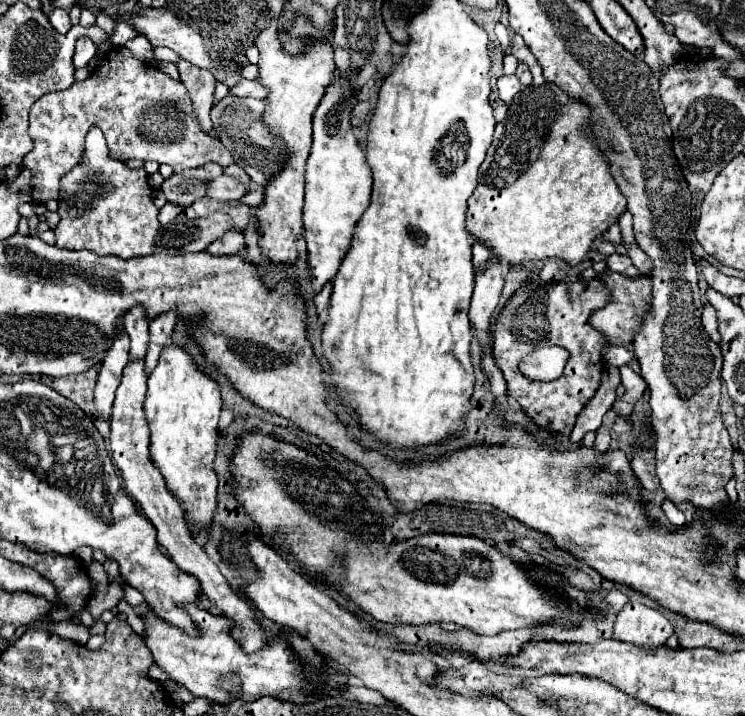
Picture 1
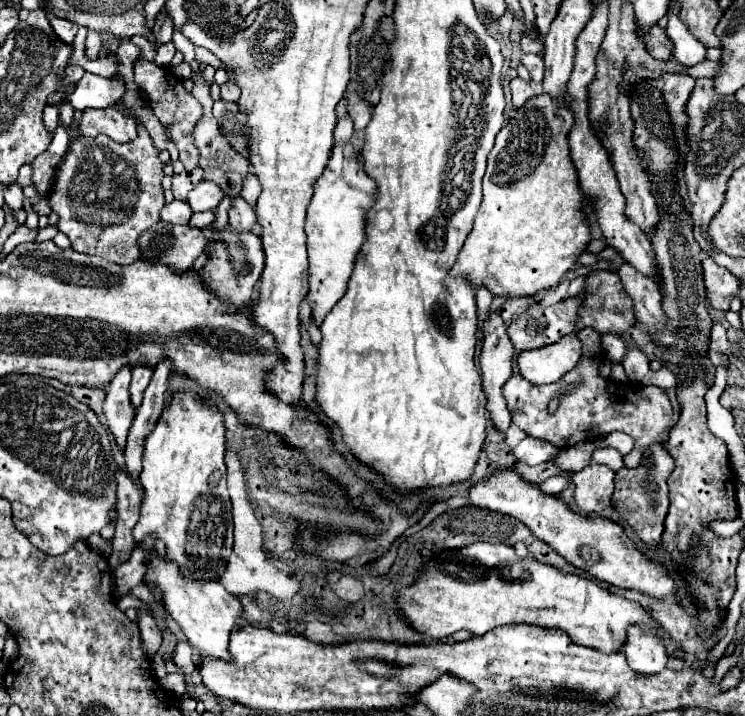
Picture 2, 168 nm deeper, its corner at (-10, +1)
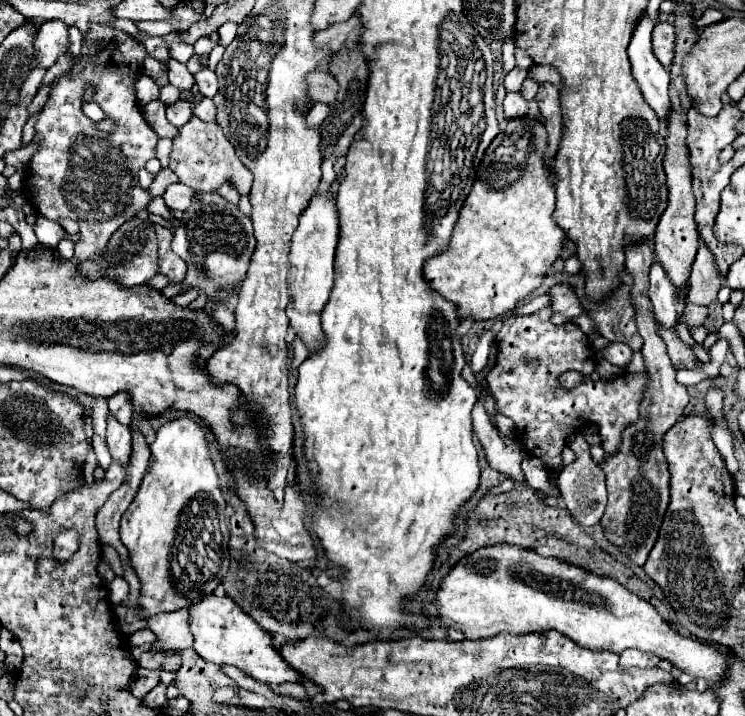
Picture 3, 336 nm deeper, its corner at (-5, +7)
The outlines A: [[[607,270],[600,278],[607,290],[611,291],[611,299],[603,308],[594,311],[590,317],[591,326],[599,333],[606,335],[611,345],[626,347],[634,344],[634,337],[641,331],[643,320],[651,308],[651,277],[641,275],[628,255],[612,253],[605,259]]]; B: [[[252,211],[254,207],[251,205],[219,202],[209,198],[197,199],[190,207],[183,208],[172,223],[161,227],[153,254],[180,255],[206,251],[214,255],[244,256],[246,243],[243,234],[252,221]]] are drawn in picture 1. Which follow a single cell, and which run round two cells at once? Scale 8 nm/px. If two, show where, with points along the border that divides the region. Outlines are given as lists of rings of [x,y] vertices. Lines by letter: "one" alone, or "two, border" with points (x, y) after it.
A: two, border (607, 270), (613, 270), (631, 277), (640, 275)
B: two, border (242, 234), (235, 231), (226, 232), (213, 241), (206, 250)

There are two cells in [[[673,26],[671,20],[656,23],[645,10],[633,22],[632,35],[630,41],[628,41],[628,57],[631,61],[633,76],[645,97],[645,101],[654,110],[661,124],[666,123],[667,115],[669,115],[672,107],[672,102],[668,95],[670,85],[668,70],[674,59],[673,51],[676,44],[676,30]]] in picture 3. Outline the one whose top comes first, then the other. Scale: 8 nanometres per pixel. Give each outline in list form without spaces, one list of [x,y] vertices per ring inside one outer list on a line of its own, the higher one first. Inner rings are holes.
[[[646,10],[637,16],[636,21],[633,22],[630,41],[628,41],[628,57],[631,61],[633,76],[645,97],[645,101],[654,110],[660,123],[664,124],[672,107],[672,102],[668,95],[670,74],[668,73],[668,69],[655,56],[654,46],[652,46],[652,31],[654,30],[654,26],[656,26],[656,22],[647,14]]]
[[[671,20],[658,22],[652,31],[652,46],[654,46],[655,56],[668,70],[674,59],[673,51],[676,44],[676,30],[673,26]]]

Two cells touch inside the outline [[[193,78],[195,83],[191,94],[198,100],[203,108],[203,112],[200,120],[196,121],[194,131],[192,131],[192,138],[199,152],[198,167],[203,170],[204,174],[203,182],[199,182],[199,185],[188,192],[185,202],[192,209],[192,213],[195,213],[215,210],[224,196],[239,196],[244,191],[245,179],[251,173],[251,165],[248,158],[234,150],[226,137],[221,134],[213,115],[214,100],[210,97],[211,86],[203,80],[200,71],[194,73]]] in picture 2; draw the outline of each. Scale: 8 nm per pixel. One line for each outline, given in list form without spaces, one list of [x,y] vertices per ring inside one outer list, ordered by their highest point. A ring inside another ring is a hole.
[[[200,71],[194,73],[193,78],[195,83],[191,94],[203,108],[201,118],[196,121],[194,131],[192,131],[193,142],[199,152],[198,167],[204,172],[203,181],[218,184],[225,196],[239,196],[244,191],[245,179],[251,173],[250,161],[242,156],[240,152],[234,150],[226,137],[221,134],[218,123],[216,123],[213,115],[214,100],[210,97],[211,86],[203,80]]]
[[[203,181],[188,192],[185,202],[192,209],[192,213],[204,212],[205,210],[215,210],[224,196],[225,194],[218,184]]]

